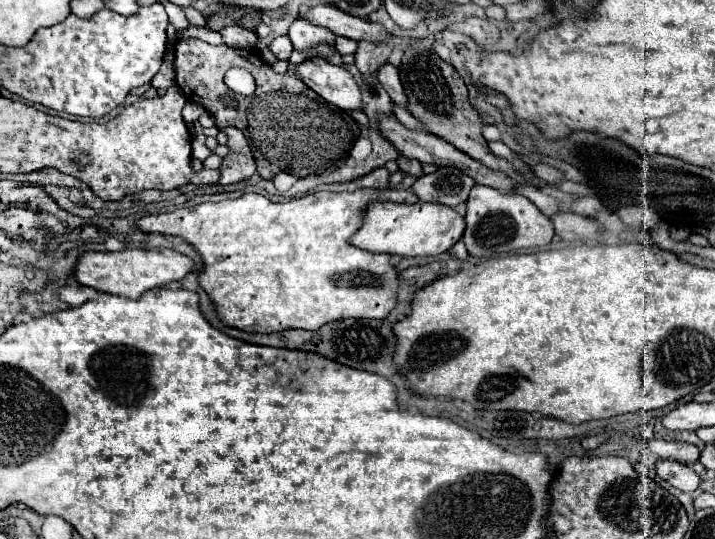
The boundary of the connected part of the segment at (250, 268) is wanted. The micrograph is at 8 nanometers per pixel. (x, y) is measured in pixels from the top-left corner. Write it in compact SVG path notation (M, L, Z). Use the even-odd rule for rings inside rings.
M357 189L353 193L313 191L299 199L285 203L273 203L263 195L245 193L237 199L219 203L199 203L189 209L177 209L171 213L147 215L137 221L137 227L147 233L179 235L195 247L203 257L205 269L199 275L199 285L211 295L215 309L225 325L271 333L283 329L319 329L327 323L355 317L355 319L385 319L397 305L401 291L401 279L397 267L391 263L389 253L371 253L349 243L353 233L361 229L365 211L371 203L417 203L411 191L401 189Z

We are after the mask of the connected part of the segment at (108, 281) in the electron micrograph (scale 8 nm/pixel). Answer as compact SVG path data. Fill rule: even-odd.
M125 249L119 253L109 251L87 251L79 257L79 265L75 269L75 277L81 285L93 287L103 293L123 295L129 299L139 299L145 291L165 287L171 281L181 281L195 267L193 259L175 251L175 249Z

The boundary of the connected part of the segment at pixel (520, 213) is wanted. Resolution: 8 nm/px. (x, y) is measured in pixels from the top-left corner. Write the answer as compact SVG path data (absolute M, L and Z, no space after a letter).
M475 183L467 199L465 221L467 221L467 229L463 241L471 257L497 257L515 249L541 247L541 245L549 245L553 237L551 221L527 197L511 191L503 193L495 187L487 187L479 183Z

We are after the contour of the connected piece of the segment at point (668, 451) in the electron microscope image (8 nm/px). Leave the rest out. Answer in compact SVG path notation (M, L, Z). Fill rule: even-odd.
M651 439L649 441L649 449L657 455L657 457L671 457L683 463L697 463L699 459L699 449L693 443L687 441L663 441L663 439Z

